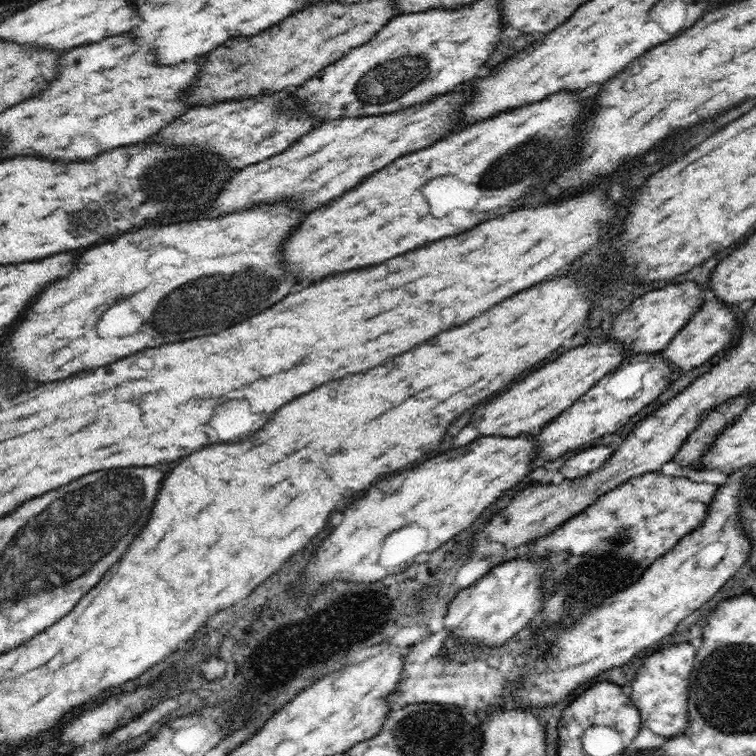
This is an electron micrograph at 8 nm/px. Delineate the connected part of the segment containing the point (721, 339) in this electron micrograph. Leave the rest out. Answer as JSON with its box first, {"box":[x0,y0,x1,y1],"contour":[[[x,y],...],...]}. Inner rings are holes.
{"box":[660,299,736,380],"contour":[[[716,299],[702,306],[686,322],[686,326],[676,334],[676,337],[672,338],[668,346],[660,351],[662,357],[674,369],[670,380],[676,380],[676,378],[692,370],[692,368],[696,368],[696,366],[704,364],[706,360],[710,360],[716,352],[724,350],[730,344],[734,330],[736,330],[736,316],[732,314],[731,306],[728,306],[724,301],[720,301],[720,299]]]}

